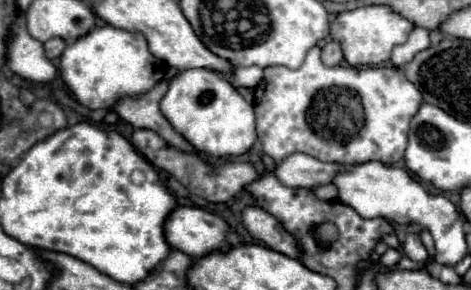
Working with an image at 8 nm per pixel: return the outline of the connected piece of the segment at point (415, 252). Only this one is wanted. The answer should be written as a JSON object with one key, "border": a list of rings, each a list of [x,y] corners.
{"border":[[[408,233],[404,243],[402,243],[402,253],[418,263],[426,263],[428,265],[428,251],[420,239],[420,233]]]}

